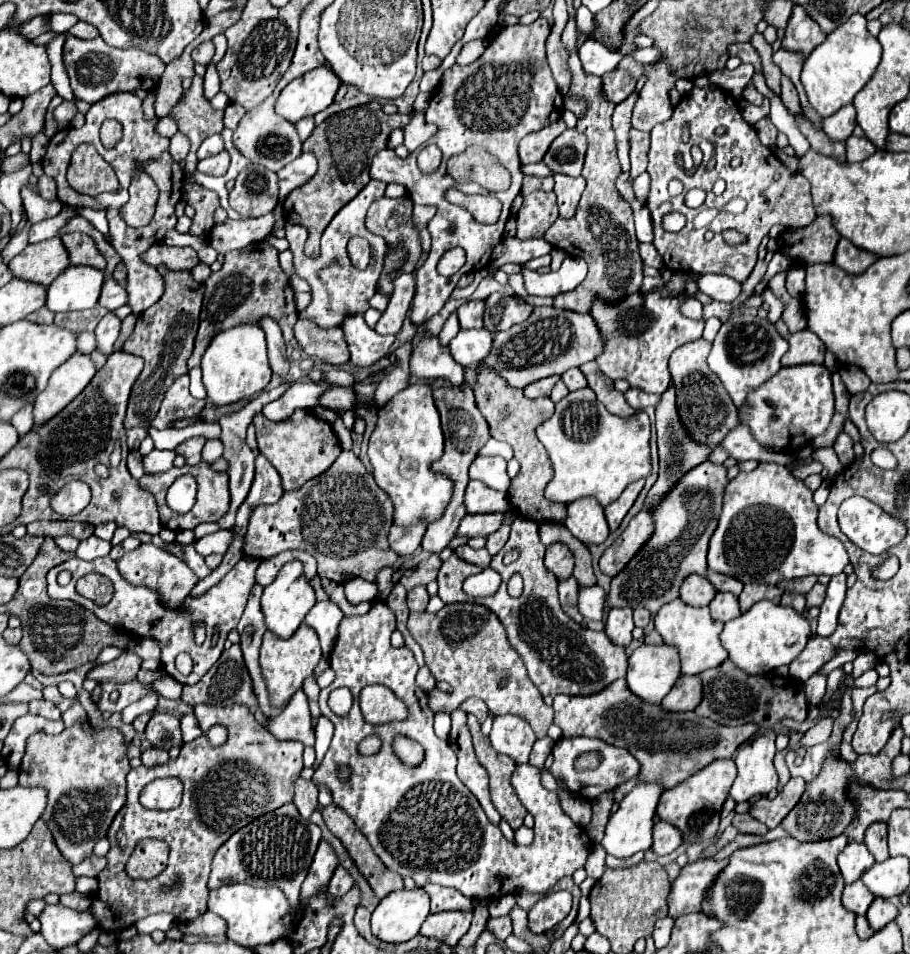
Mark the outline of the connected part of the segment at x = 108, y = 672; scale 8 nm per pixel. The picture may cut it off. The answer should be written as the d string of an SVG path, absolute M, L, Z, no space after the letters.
M123 651L121 657L117 657L115 661L111 663L103 663L103 665L97 665L93 667L87 677L93 679L93 681L113 681L113 683L125 683L125 681L131 681L135 679L137 671L141 667L141 659L137 655L129 655L129 651Z

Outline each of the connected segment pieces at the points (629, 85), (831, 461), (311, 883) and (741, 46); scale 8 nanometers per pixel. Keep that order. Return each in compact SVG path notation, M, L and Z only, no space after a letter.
M611 71L611 73L605 73L601 79L603 79L603 89L607 99L615 103L625 101L635 89L635 79L629 77L625 71Z
M831 447L815 449L813 459L819 461L827 469L827 479L835 479L835 475L839 475L839 471L843 471L843 465L839 463L839 459L837 459L837 455L835 455L835 451Z
M321 841L317 847L317 853L313 857L311 869L301 885L301 901L307 901L307 899L319 895L319 891L323 891L323 887L329 885L329 879L331 879L335 867L337 867L335 853L331 851L331 847L325 841Z
M733 43L733 45L729 47L729 53L731 53L731 55L737 55L743 63L751 63L757 73L763 73L761 57L759 57L759 53L755 51L755 47L753 47L751 43Z

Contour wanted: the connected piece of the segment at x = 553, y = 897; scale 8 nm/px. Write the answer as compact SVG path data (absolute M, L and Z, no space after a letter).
M566 890L545 895L529 913L529 929L533 933L545 933L563 921L571 911L571 893Z

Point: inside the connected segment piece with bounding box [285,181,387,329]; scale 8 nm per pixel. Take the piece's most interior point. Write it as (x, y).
(338, 290)

